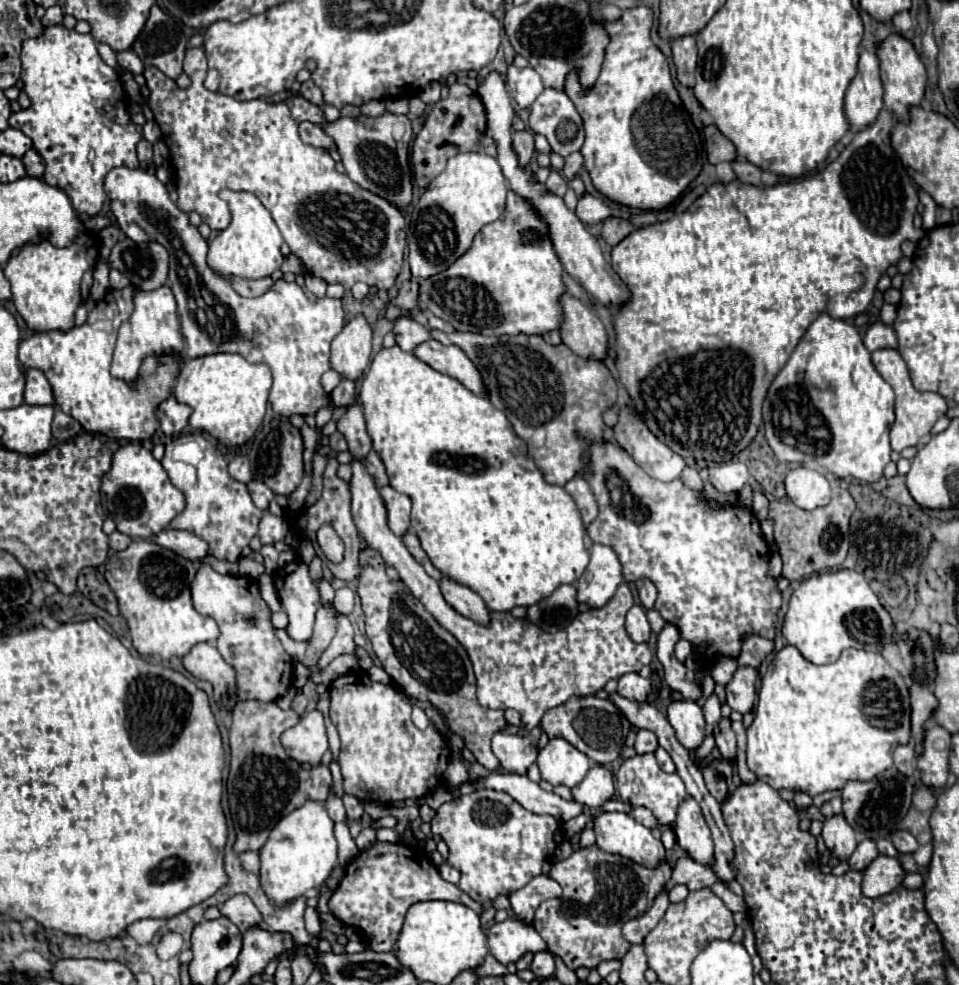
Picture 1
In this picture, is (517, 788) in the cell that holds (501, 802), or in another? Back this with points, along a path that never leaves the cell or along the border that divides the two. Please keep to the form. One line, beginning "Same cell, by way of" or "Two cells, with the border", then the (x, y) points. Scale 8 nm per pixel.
Two cells, with the border (481, 785), (492, 790), (507, 792), (526, 810), (534, 812), (534, 814), (553, 816), (558, 819), (558, 822), (562, 823)

